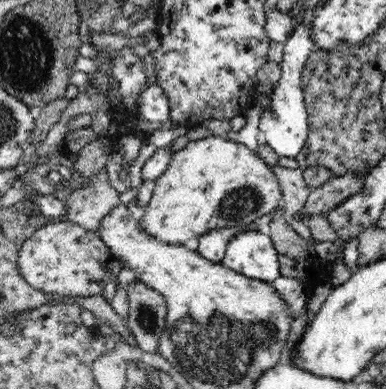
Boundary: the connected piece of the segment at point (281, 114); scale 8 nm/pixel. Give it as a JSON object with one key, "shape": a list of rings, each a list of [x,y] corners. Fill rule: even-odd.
{"shape":[[[302,23],[296,27],[290,37],[284,42],[283,59],[279,64],[282,77],[278,81],[278,87],[268,94],[270,107],[264,108],[260,116],[260,138],[272,147],[280,156],[295,158],[299,151],[306,145],[310,125],[308,124],[307,106],[303,93],[303,71],[310,54],[314,50],[311,38],[311,23]]]}

